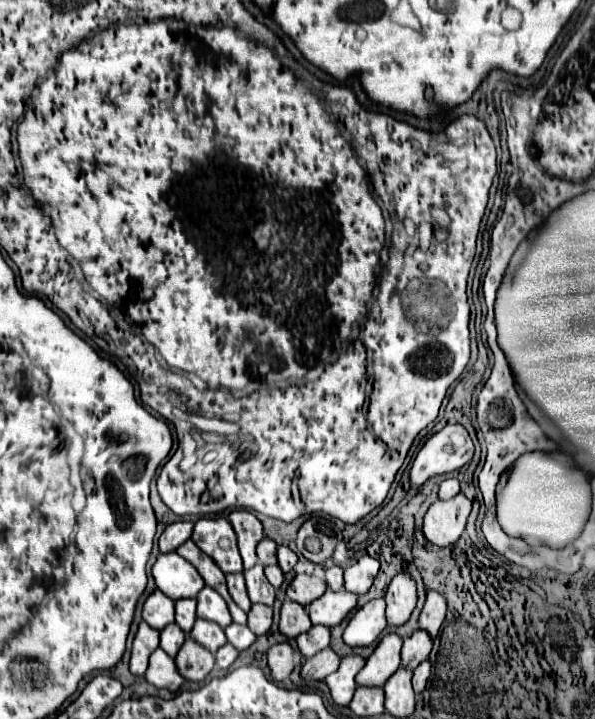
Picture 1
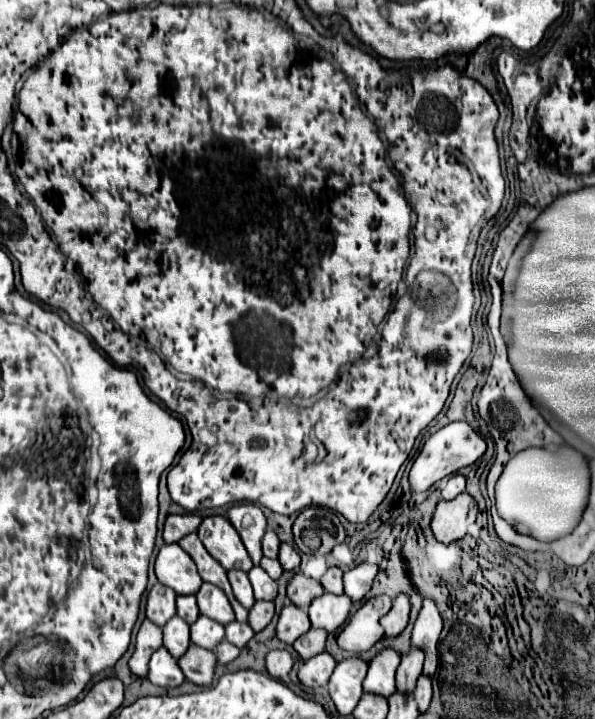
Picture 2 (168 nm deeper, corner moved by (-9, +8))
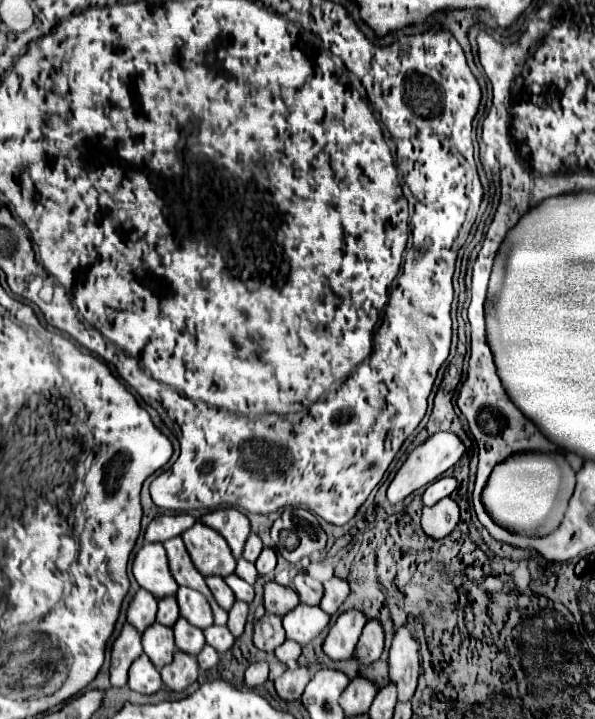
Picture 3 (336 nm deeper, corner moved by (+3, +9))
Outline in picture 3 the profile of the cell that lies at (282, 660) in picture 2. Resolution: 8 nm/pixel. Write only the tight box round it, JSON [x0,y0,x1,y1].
[244,662,268,688]

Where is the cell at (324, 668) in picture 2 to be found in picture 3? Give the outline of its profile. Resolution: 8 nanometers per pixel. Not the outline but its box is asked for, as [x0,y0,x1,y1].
[274,668,310,700]

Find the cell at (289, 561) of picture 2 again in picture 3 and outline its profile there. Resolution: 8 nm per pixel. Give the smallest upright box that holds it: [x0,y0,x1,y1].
[254,548,276,576]

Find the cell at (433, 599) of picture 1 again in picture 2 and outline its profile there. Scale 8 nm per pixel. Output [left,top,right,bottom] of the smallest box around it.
[412,599,444,675]

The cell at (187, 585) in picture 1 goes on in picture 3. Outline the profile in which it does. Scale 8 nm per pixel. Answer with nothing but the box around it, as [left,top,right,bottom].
[132,544,178,600]

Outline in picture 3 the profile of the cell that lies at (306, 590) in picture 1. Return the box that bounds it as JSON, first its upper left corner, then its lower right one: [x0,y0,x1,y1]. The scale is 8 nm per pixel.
[264,582,298,616]

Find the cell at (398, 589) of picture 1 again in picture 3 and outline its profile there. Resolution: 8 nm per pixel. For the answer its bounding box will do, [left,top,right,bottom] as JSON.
[354,620,384,666]

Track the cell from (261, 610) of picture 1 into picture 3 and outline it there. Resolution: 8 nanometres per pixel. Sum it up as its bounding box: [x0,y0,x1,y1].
[226,602,248,638]

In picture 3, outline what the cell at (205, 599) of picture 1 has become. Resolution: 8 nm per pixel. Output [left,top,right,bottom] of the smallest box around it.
[176,588,214,630]

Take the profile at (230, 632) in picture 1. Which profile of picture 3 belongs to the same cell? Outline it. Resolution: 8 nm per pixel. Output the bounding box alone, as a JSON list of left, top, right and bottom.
[204,626,234,654]

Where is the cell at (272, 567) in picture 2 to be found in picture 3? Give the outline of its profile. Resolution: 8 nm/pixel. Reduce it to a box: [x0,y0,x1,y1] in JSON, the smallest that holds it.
[234,560,258,584]

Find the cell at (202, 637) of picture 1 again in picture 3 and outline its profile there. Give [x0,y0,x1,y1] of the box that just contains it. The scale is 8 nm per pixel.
[172,618,204,656]

